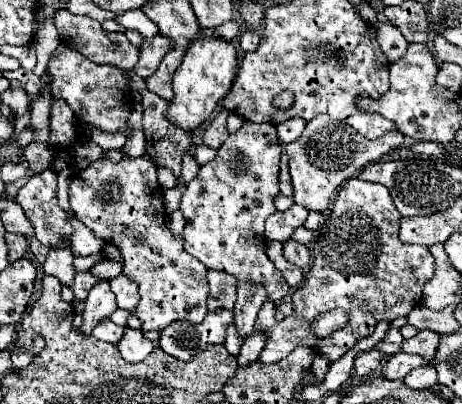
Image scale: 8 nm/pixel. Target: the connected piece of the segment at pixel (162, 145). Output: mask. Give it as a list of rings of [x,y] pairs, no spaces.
[[[127,72],[125,76],[127,76],[127,80],[129,80],[131,90],[137,90],[137,92],[143,94],[141,106],[143,106],[143,132],[145,132],[145,142],[147,142],[147,154],[151,156],[151,160],[153,160],[157,166],[171,168],[173,174],[179,178],[179,174],[181,174],[181,160],[183,160],[185,152],[187,152],[189,146],[191,146],[189,134],[183,132],[183,130],[179,130],[179,128],[175,128],[169,120],[165,120],[165,112],[167,112],[167,108],[169,108],[169,102],[167,102],[167,100],[163,100],[163,98],[155,96],[153,92],[149,92],[149,90],[145,88],[145,82],[139,80],[139,76],[135,76],[133,72]]]

